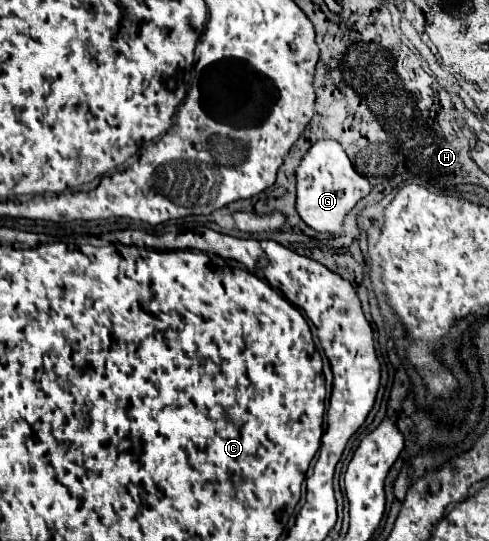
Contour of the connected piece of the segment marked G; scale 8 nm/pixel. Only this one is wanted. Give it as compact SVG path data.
M326 138L314 142L306 152L306 156L302 158L296 170L296 190L298 190L296 210L300 218L318 232L338 234L344 216L354 208L354 204L360 198L364 198L370 192L370 182L354 170L342 144L338 144L338 140Z

